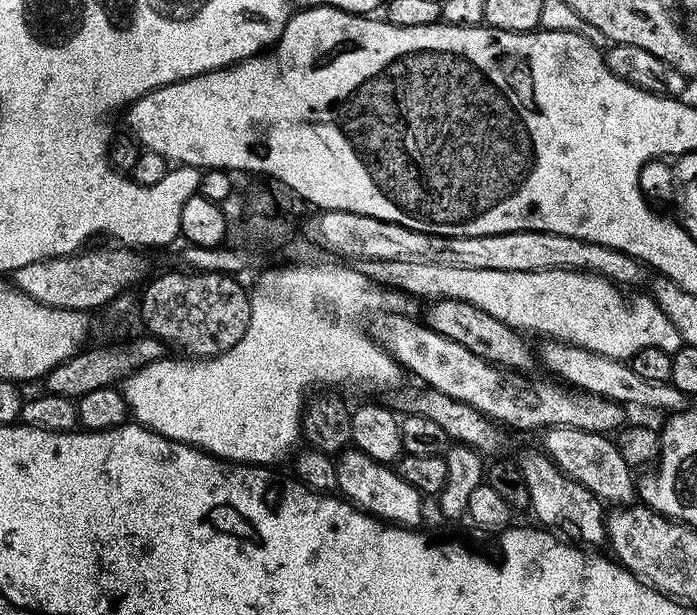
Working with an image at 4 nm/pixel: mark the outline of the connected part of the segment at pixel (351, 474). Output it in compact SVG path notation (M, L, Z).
M354 447L339 453L336 460L338 470L338 492L349 504L356 505L362 512L383 520L389 526L419 529L420 519L424 516L425 497L420 495L410 482L401 478L395 467L374 462Z

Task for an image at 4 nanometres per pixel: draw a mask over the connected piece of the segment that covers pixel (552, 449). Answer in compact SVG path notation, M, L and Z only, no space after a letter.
M560 424L557 428L547 429L543 436L543 452L567 476L574 478L574 482L582 482L582 486L586 486L590 494L594 494L608 506L627 506L633 503L638 492L634 469L626 466L626 458L618 454L618 446L611 435Z

